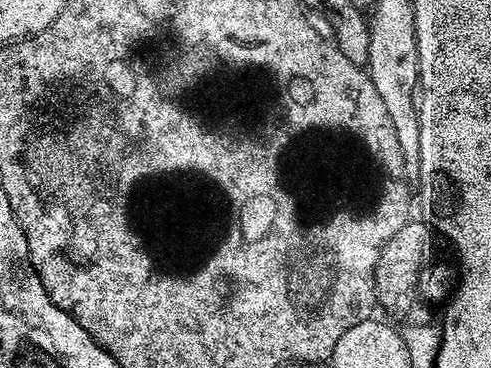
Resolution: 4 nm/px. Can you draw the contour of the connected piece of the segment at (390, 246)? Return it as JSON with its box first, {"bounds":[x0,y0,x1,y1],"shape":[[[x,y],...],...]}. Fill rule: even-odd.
{"bounds":[375,219,434,327],"shape":[[[410,219],[389,239],[377,257],[375,270],[375,298],[380,308],[384,307],[395,319],[400,319],[407,327],[431,323],[432,308],[424,302],[418,291],[419,274],[425,268],[423,254],[431,247],[434,237],[432,228],[426,220]]]}

